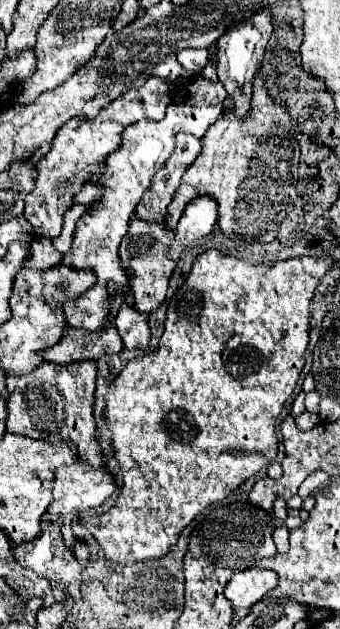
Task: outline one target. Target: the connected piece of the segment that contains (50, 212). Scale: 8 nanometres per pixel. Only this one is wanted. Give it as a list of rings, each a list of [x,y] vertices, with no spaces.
[[[148,79],[140,89],[130,89],[122,93],[118,99],[108,103],[94,119],[86,119],[84,115],[72,117],[66,125],[56,133],[50,151],[38,161],[38,179],[36,189],[26,195],[24,217],[32,223],[36,237],[58,237],[62,231],[62,217],[72,207],[72,199],[80,193],[82,185],[90,181],[92,175],[104,175],[104,159],[120,147],[122,131],[136,123],[138,119],[154,119],[160,121],[166,115],[166,107],[172,103],[176,95],[176,85],[164,79]]]

